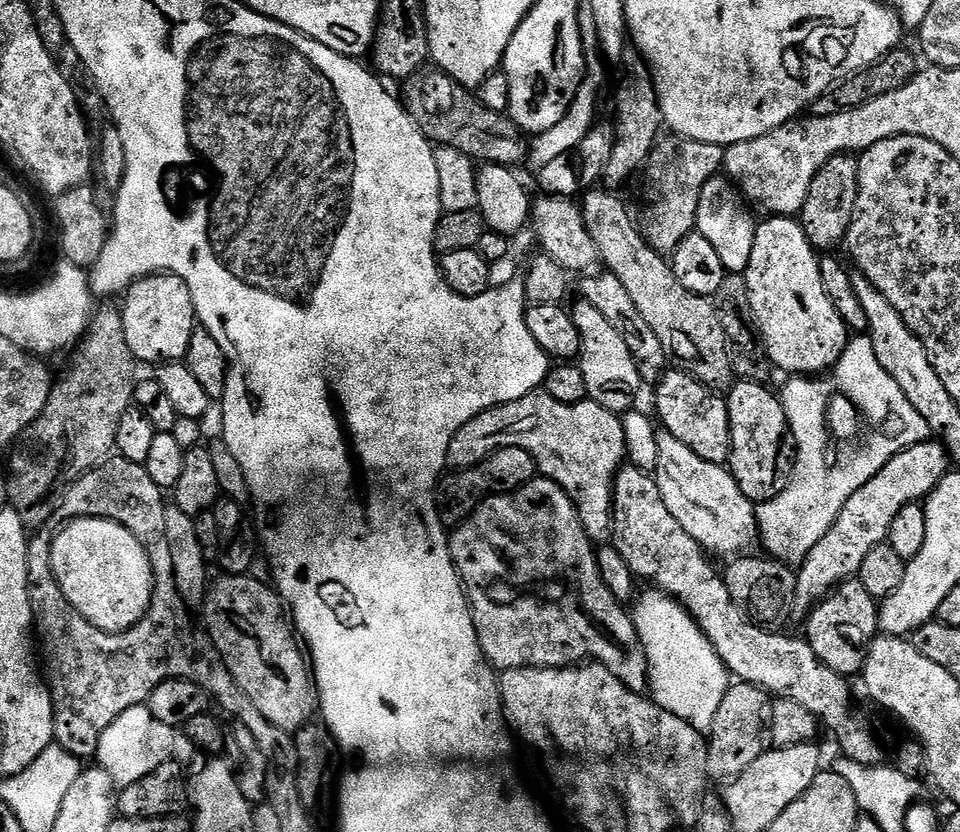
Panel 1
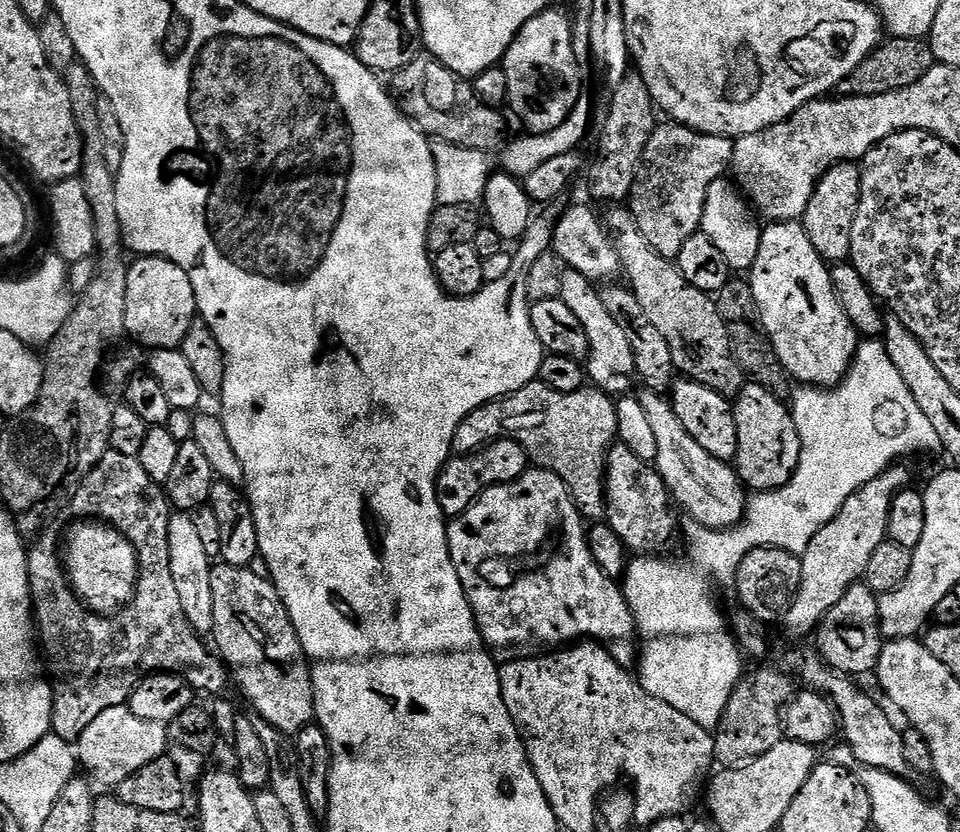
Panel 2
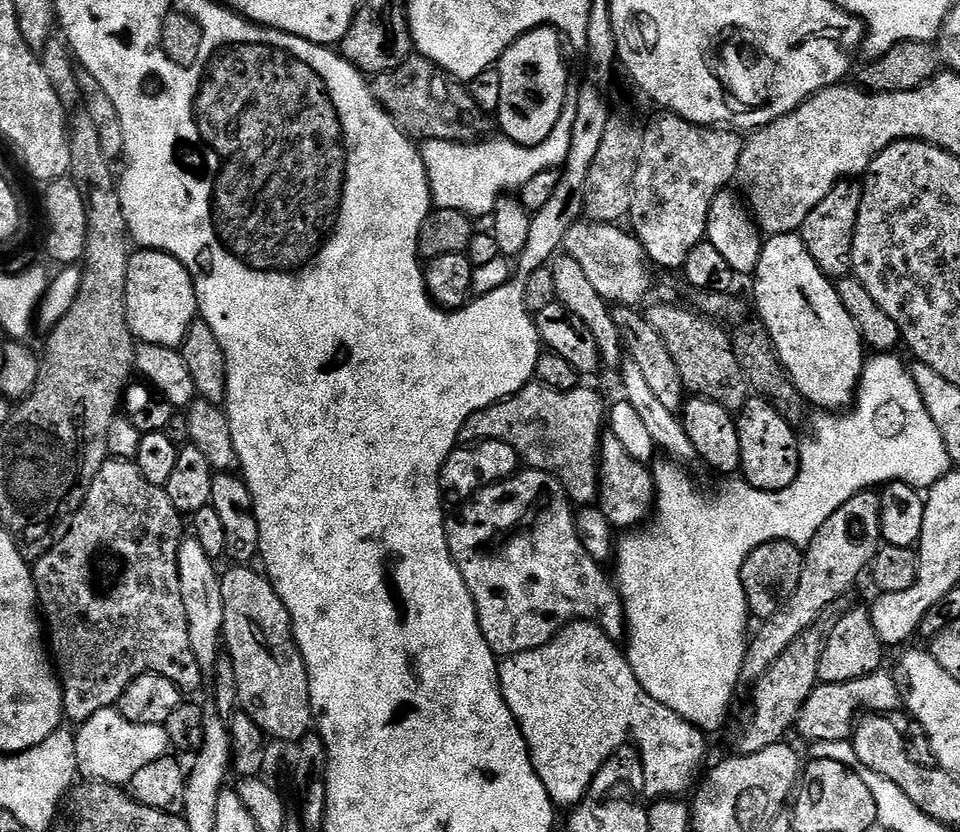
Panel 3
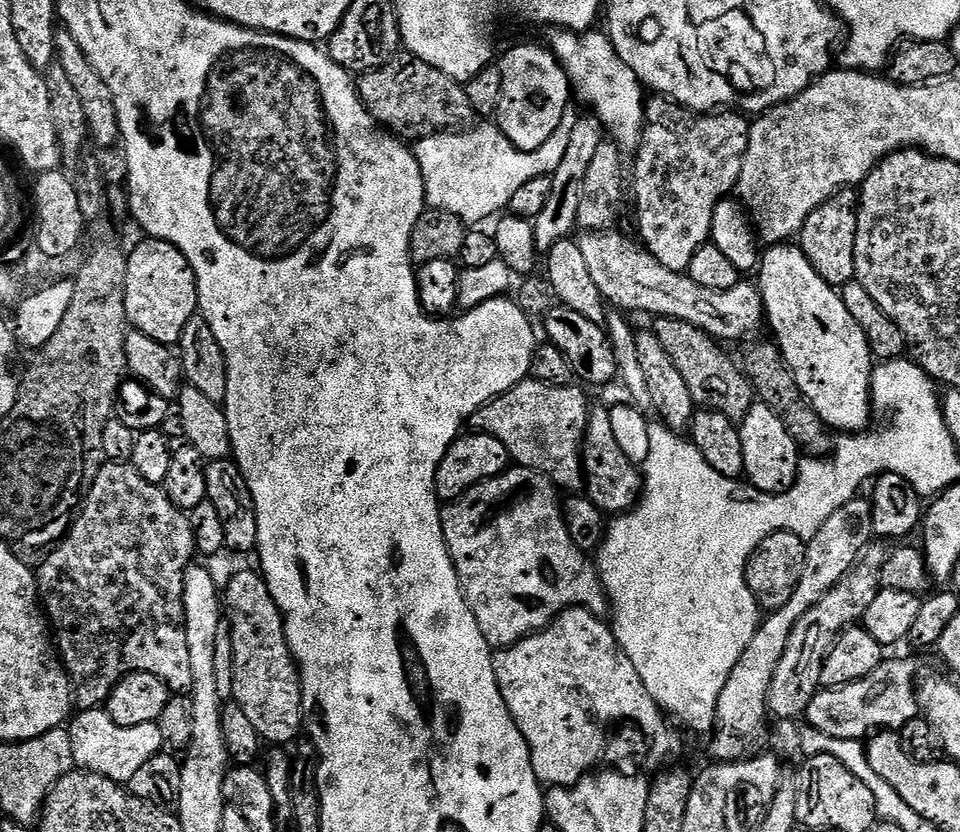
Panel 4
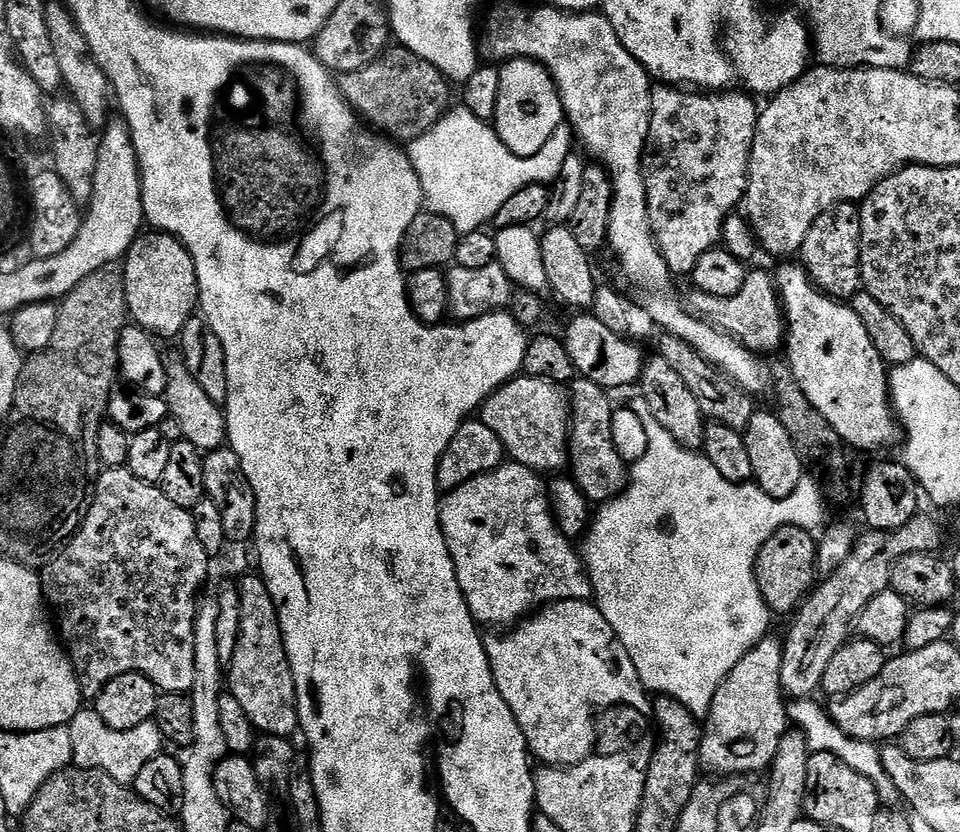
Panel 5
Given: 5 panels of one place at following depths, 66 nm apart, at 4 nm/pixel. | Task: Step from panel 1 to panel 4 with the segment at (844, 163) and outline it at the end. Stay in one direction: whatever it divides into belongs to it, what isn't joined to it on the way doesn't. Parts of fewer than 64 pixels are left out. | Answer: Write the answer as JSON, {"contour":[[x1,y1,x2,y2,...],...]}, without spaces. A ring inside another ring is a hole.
{"contour":[[855,187,843,188,836,196,831,196,802,226,798,237,798,247,806,254,810,266,818,270,831,288,841,289,856,279,854,270,854,238,858,234,858,210,860,193]]}

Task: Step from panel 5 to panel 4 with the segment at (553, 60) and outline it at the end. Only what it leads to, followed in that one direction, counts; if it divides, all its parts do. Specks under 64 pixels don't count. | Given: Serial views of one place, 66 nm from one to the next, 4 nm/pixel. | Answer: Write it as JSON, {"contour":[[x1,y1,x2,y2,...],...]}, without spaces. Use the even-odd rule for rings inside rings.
{"contour":[[552,28,546,44,563,66,575,99,577,96,588,107,585,109,600,121,600,127,621,153,632,154,639,148,644,133,646,89,634,70,618,58,607,31,596,31,571,32,569,28]]}

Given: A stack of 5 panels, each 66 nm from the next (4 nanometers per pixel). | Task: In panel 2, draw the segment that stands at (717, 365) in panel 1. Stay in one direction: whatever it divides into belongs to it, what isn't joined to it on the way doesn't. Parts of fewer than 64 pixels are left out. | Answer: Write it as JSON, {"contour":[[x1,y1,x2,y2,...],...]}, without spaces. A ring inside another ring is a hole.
{"contour":[[612,206,607,209,606,227,609,233,614,234,614,243,617,250,620,251,620,258,623,267,628,272,627,283,632,289,632,293,638,298,646,318,658,329,658,334,666,338,666,346,670,346,670,354,674,354,674,366,681,377,698,382,710,390,729,398,735,398,744,389,746,377,743,370,738,366,738,362,732,353,730,346,730,334,726,330,726,322,722,314,718,314,716,301,711,295,686,282,682,278,679,268,673,261,662,258,649,244,646,238,636,228,636,223,632,217,631,211,624,206]]}

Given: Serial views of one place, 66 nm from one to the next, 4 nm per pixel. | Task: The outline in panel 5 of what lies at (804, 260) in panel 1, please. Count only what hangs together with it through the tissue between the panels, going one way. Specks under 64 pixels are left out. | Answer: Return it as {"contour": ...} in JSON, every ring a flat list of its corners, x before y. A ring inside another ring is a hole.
{"contour":[[799,263,785,264,788,264,785,268,775,269,774,279,786,321,786,362,792,368,798,386,802,386,806,398,810,398,814,410,818,410,818,414,822,414,822,418,838,430,849,449,861,448,864,452,872,452,875,448,894,443,898,440,898,421,892,407,892,397,888,394,889,369,878,350,874,350,874,342,870,342,866,326,862,326,858,314,854,314,847,303,833,300,815,288]]}

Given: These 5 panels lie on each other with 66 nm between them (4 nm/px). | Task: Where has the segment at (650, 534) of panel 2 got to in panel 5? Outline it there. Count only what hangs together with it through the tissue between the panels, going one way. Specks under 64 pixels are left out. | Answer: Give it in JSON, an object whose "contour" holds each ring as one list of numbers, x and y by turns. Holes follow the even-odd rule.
{"contour":[[577,378,570,385,572,401,572,422,568,437,568,458,570,461,571,479,586,494,593,505,599,506,623,492,628,485,629,465,625,464,622,454,614,450,614,434,610,430,610,422,614,411,614,403,609,389,598,386,594,382]]}

